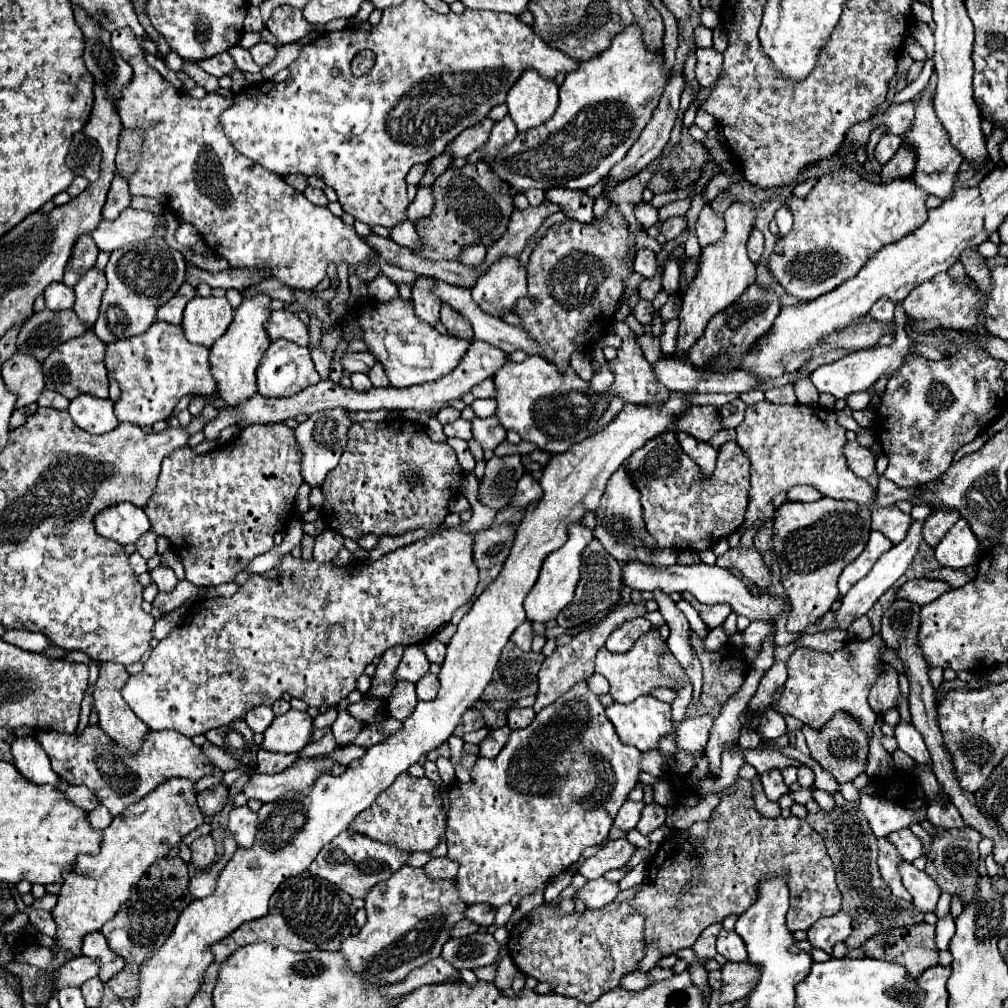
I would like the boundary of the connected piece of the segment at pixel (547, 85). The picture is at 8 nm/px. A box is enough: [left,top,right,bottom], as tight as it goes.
[507,68,559,130]

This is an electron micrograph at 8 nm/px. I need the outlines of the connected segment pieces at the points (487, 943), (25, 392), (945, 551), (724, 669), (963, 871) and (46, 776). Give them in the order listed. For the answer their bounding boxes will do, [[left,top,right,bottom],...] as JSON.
[[441,932,499,970],[1,352,45,408],[935,518,979,568],[687,632,749,718],[925,826,983,904],[11,736,59,784]]

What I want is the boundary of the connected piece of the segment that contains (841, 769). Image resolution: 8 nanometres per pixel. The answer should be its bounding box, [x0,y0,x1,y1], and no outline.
[803,712,869,782]

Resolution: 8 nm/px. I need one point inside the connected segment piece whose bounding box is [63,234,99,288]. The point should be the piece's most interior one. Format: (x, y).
(84, 254)

